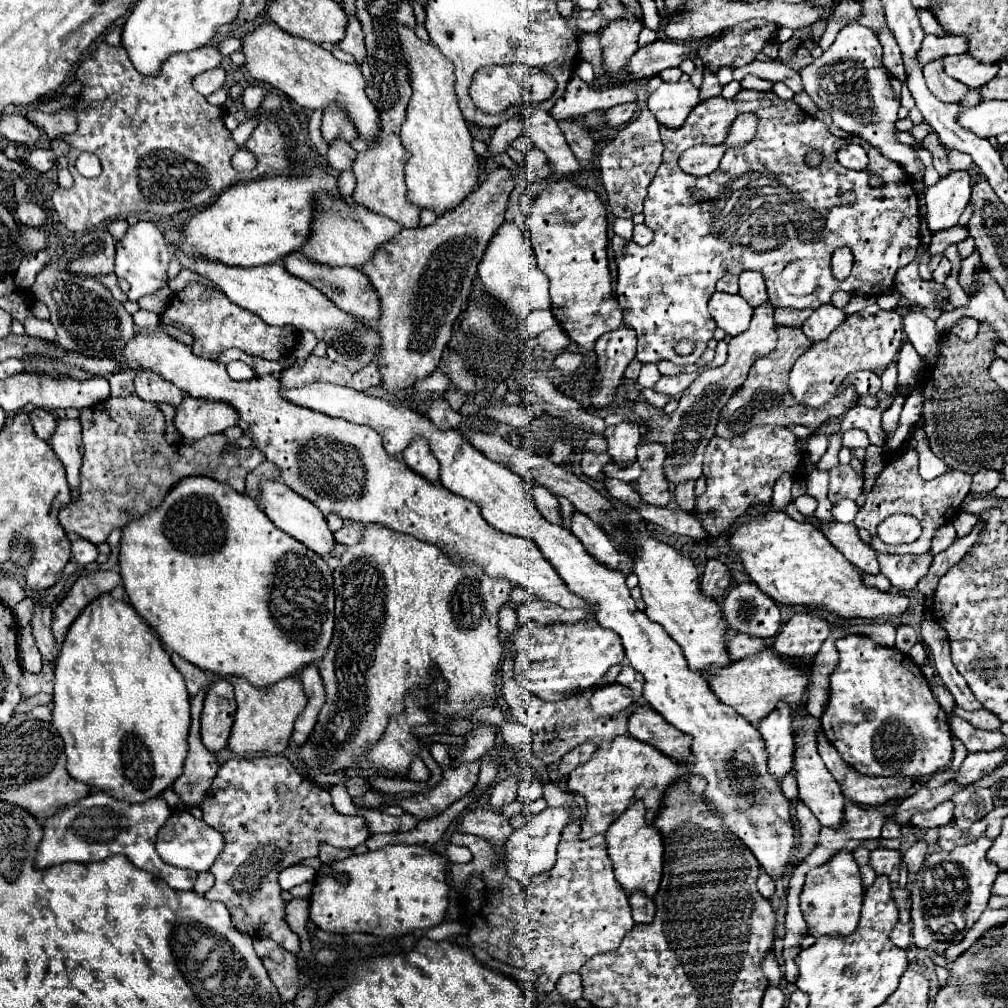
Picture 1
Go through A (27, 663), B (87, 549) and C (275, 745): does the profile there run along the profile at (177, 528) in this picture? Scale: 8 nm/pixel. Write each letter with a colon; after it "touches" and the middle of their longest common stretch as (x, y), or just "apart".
A: apart
B: apart
C: touches (263, 687)

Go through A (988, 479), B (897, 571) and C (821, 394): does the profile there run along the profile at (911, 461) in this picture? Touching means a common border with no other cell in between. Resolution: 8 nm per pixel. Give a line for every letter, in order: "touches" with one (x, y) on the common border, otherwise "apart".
A: touches (971, 484)
B: touches (902, 554)
C: apart

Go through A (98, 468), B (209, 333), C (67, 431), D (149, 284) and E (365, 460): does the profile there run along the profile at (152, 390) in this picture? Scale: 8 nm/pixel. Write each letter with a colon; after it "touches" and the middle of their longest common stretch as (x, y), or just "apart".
A: touches (145, 400)
B: apart
C: apart
D: apart
E: touches (163, 378)

